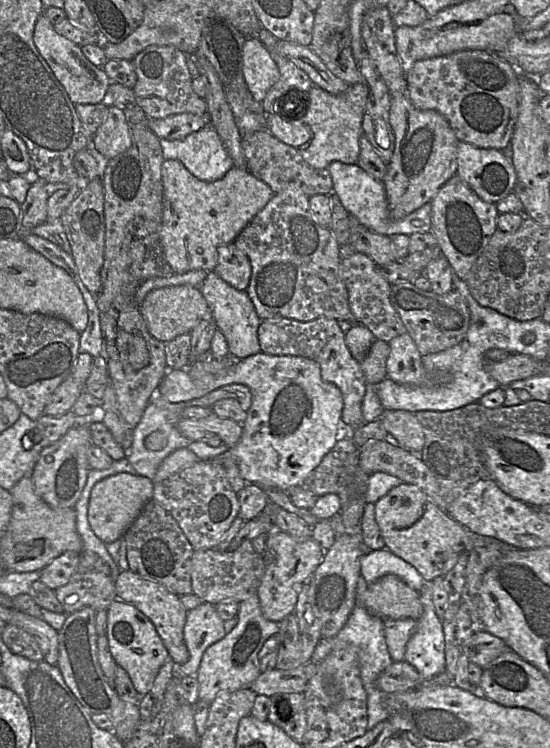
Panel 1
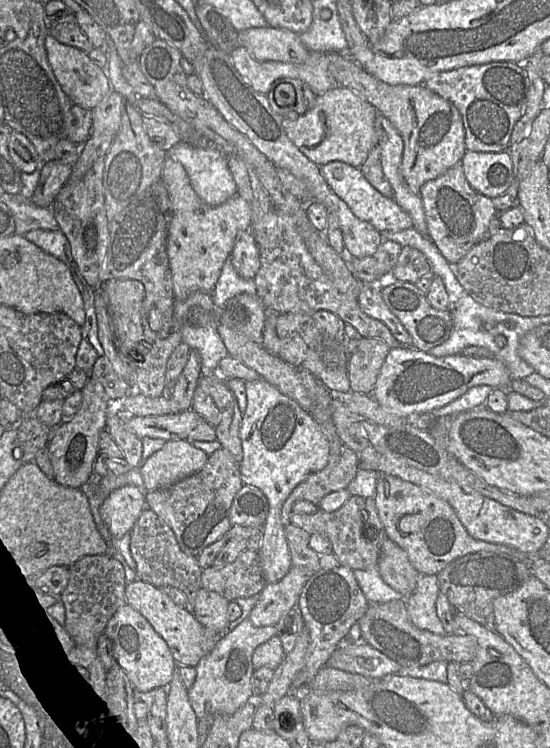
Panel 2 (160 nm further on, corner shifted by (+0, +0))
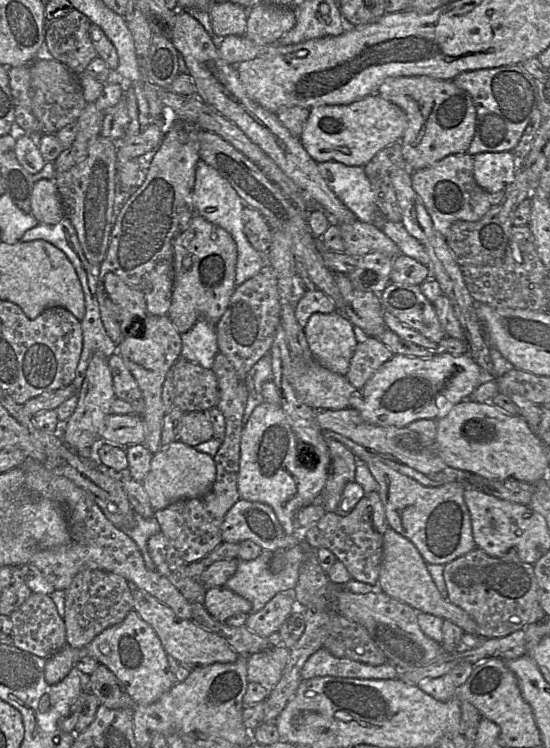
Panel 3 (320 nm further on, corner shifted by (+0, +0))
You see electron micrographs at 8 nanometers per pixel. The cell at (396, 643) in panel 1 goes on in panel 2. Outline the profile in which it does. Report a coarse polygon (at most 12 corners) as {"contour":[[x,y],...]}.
{"contour":[[378,566],[355,570],[370,604],[407,599],[383,581]]}

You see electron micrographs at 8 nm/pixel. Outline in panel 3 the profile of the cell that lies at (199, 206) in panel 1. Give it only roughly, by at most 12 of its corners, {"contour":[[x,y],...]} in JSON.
{"contour":[[196,213],[174,241],[168,311],[216,324],[237,287],[233,237]]}

